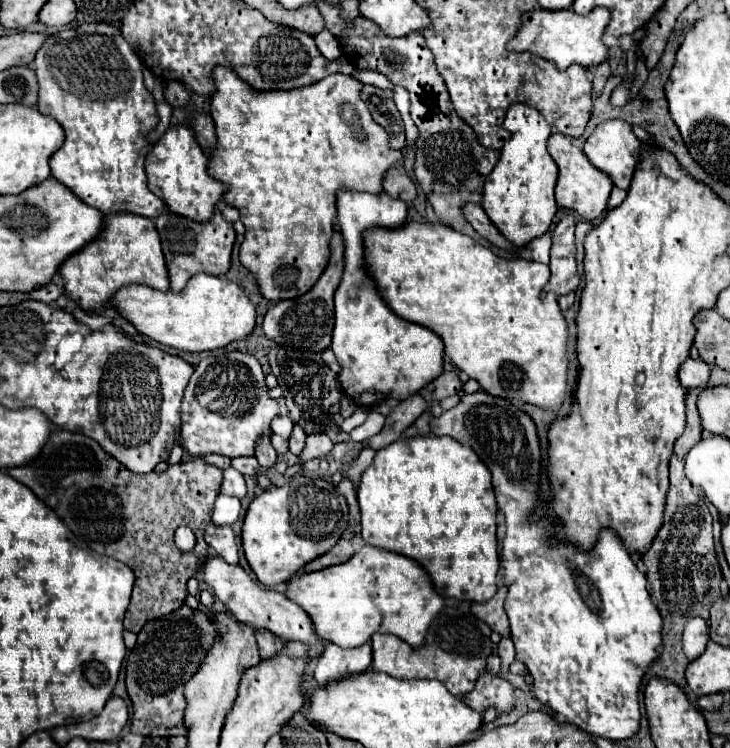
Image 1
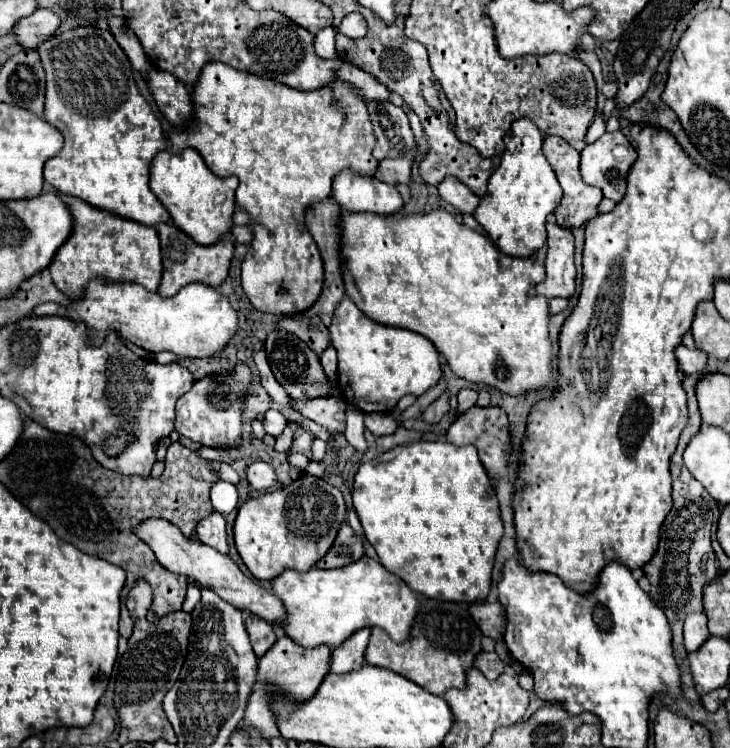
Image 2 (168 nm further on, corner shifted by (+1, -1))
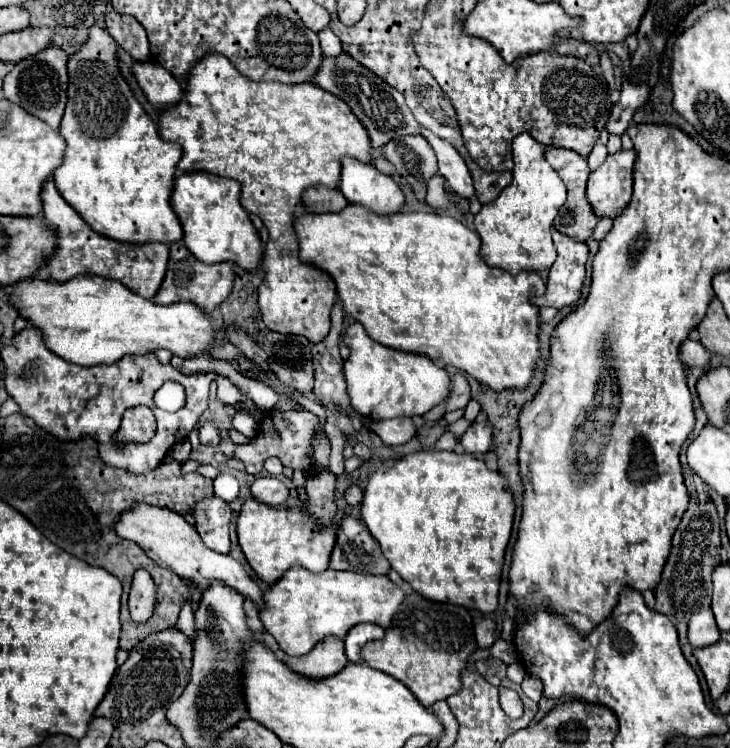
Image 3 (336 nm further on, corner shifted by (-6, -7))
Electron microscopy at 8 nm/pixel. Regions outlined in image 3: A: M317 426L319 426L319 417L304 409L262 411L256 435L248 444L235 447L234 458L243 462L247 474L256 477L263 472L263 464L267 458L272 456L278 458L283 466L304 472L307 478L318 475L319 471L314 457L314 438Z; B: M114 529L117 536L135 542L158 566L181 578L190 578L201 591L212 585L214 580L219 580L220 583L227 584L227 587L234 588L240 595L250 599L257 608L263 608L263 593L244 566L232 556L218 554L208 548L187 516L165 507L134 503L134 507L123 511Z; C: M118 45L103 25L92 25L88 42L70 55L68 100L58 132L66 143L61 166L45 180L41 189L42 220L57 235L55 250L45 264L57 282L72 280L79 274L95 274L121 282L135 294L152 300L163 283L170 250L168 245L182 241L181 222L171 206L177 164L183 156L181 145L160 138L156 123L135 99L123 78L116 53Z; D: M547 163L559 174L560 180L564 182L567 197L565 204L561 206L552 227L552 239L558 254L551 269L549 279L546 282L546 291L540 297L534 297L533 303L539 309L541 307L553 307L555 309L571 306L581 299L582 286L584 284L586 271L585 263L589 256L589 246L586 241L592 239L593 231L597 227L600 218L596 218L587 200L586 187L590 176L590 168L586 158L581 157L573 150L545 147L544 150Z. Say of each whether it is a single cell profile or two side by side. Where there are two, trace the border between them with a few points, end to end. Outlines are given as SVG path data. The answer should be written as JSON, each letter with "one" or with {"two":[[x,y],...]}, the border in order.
{"A":"one","B":"one","C":{"two":[[52,174],[60,195],[95,231],[120,242],[156,241],[167,245]]},"D":{"two":[[554,226],[558,231],[573,239],[585,242]]}}

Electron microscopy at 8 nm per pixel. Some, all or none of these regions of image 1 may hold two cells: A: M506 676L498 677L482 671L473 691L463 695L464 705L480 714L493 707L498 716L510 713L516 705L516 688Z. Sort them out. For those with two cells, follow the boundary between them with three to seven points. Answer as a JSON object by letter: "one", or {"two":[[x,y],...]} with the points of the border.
{"A":"one"}

